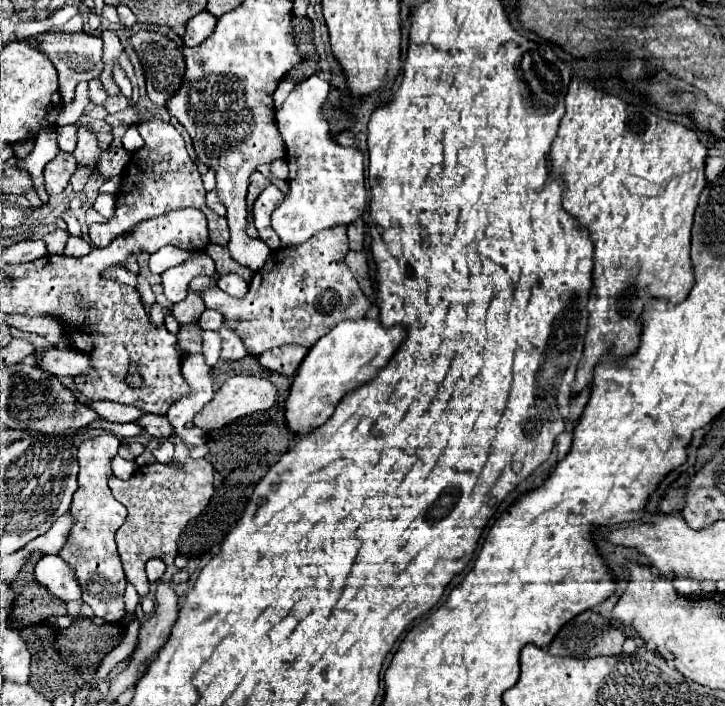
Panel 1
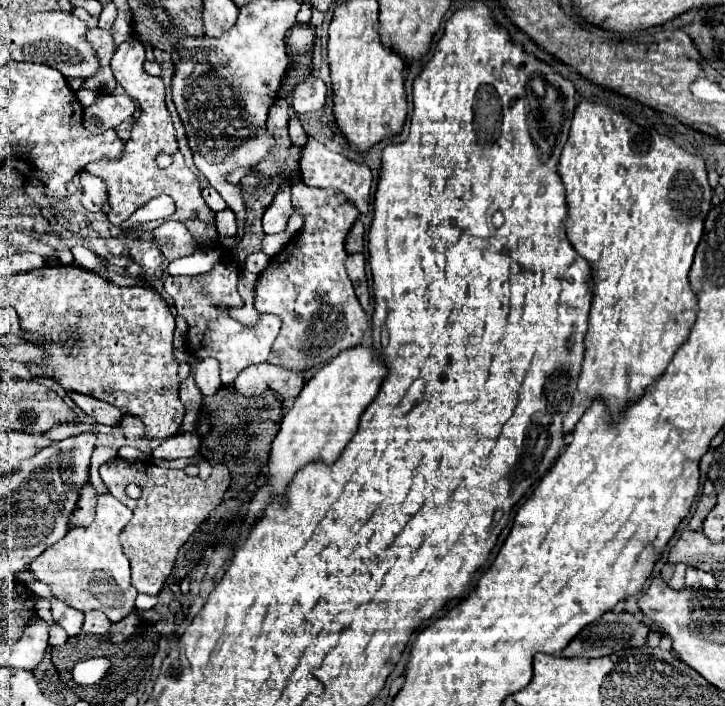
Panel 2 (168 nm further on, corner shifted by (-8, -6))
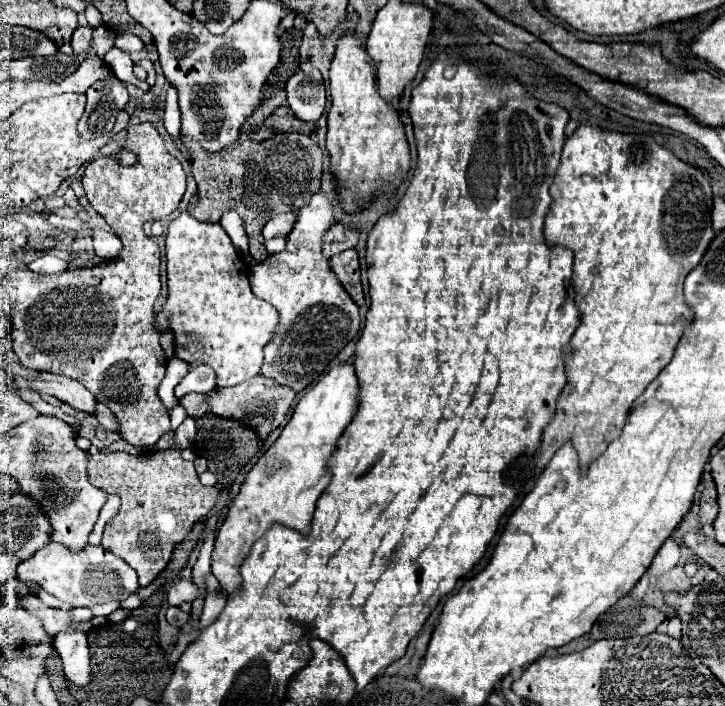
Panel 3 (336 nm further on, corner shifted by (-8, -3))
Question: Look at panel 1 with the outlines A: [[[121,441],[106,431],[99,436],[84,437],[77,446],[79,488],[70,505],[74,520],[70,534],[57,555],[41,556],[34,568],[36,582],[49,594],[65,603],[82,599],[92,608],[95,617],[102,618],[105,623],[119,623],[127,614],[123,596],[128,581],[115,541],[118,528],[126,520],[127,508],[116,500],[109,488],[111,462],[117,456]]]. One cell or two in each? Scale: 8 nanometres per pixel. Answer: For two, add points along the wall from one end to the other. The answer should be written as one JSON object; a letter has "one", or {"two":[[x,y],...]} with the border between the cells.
{"A":{"two":[[56,555],[67,564],[74,575],[78,582],[81,598]]}}

